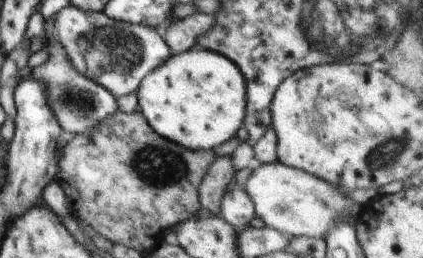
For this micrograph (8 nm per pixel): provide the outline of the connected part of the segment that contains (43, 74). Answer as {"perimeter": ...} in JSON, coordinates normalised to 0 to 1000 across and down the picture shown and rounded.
{"perimeter":[[[130,155],[113,174],[116,229],[102,252],[73,271],[73,302],[111,329],[111,368],[116,368],[111,391],[116,391],[125,446],[135,453],[135,469],[144,484],[144,504],[173,523],[210,516],[220,492],[229,492],[239,469],[246,469],[248,453],[258,453],[277,430],[277,384],[248,337],[196,298],[191,283],[182,283],[168,260],[173,240],[163,236],[144,167]]]}

